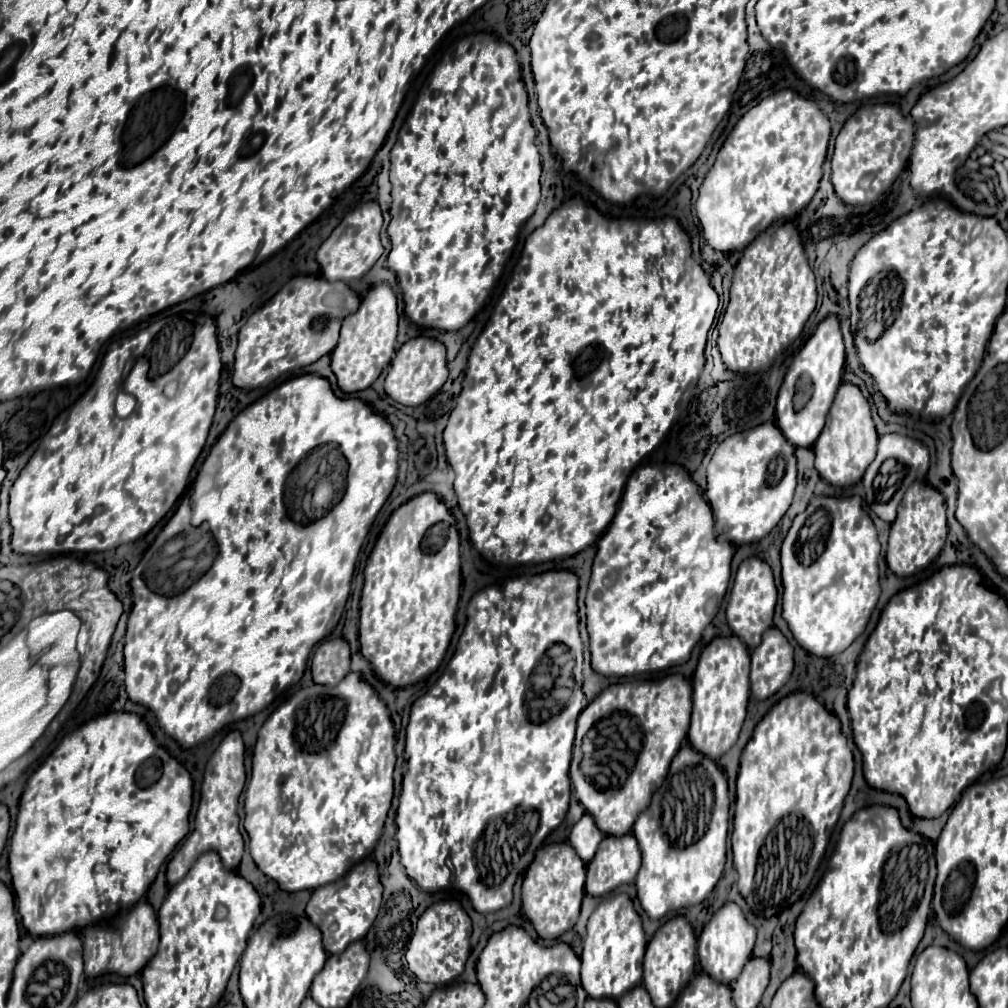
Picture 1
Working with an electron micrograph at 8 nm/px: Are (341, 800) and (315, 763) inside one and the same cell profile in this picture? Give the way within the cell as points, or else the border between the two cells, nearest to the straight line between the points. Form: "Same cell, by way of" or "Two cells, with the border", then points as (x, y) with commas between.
Same cell, by way of (330, 784)

